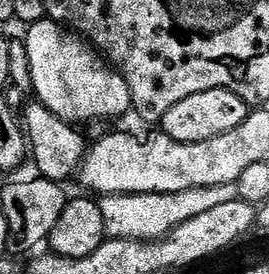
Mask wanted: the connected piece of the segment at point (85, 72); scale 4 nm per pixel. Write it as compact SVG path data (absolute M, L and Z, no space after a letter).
M47 18L31 25L27 32L32 92L54 115L69 122L108 122L111 116L133 111L132 95L119 72L77 33Z

